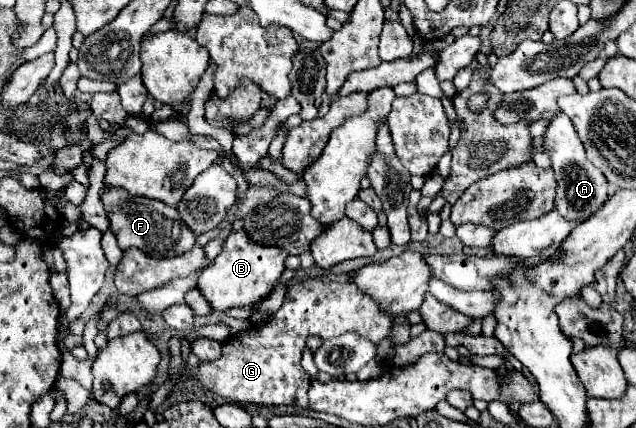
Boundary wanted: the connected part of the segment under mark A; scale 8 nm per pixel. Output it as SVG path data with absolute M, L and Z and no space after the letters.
M558 114L556 118L550 120L550 126L546 130L546 142L548 146L548 154L552 160L552 168L556 174L556 200L554 200L554 208L574 226L578 226L580 222L584 222L586 218L590 218L590 214L596 214L602 204L608 200L608 180L606 176L586 158L584 146L576 134L574 124L570 122L570 118L566 114Z

